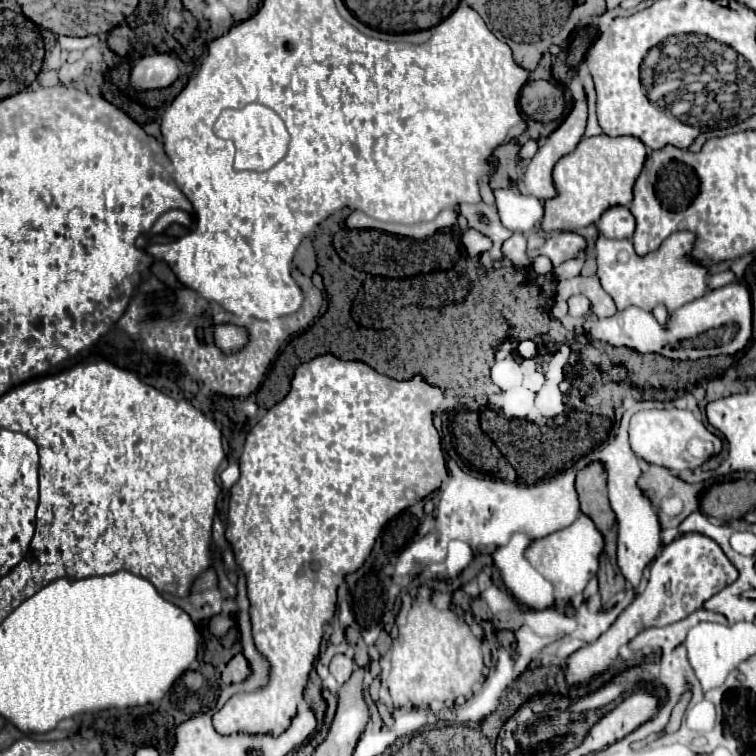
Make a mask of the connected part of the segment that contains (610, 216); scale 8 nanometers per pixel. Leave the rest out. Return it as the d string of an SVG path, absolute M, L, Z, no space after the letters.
M626 206L608 208L596 222L596 230L604 238L632 238L636 220Z

